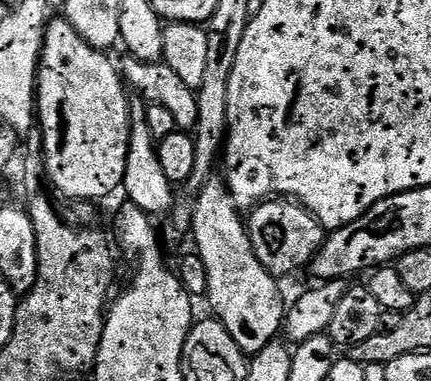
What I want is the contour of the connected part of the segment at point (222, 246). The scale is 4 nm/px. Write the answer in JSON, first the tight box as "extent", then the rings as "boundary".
{"extent":[192,175,287,355],"boundary":[[[215,175],[202,184],[202,189],[199,191],[192,201],[192,234],[194,233],[193,248],[198,254],[198,258],[204,263],[204,267],[208,271],[208,287],[206,288],[206,297],[210,305],[214,308],[213,316],[222,322],[222,326],[228,331],[228,335],[232,335],[232,339],[236,339],[236,343],[241,347],[243,353],[253,355],[260,352],[264,347],[268,347],[270,341],[275,340],[283,332],[283,321],[286,318],[287,302],[282,302],[282,289],[279,278],[275,277],[273,273],[269,273],[265,267],[260,263],[260,259],[256,259],[254,248],[250,242],[250,230],[244,224],[243,214],[236,207],[236,203],[232,199],[232,195],[228,191],[225,180],[221,176]]]}

